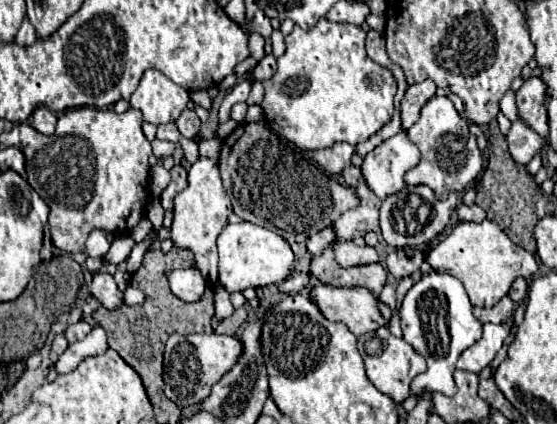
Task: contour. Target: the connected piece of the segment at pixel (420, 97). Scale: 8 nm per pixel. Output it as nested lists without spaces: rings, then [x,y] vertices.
[[[423,80],[419,84],[413,84],[407,88],[403,100],[401,100],[401,118],[403,118],[403,130],[409,130],[417,120],[423,104],[435,96],[435,82]]]

